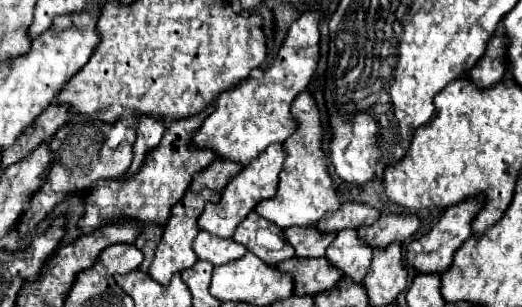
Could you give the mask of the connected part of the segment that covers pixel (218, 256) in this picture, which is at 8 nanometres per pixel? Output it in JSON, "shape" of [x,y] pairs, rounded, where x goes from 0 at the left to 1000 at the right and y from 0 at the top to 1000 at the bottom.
{"shape":[[[381,752],[381,765],[370,785],[370,811],[381,844],[404,850],[408,863],[431,863],[473,824],[469,798],[458,798],[446,779],[423,779],[393,752]]]}

